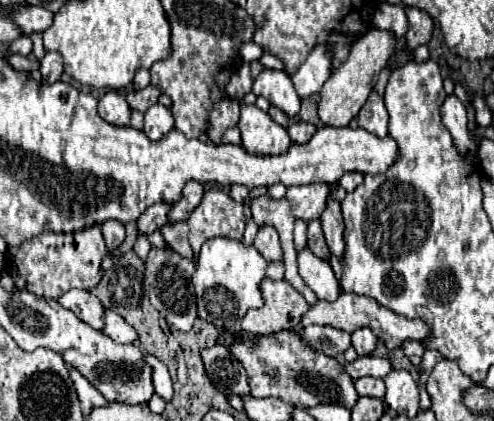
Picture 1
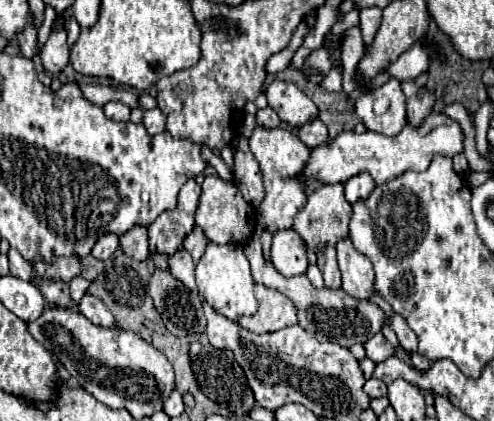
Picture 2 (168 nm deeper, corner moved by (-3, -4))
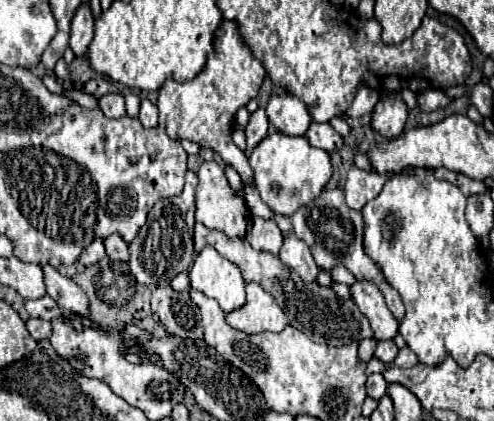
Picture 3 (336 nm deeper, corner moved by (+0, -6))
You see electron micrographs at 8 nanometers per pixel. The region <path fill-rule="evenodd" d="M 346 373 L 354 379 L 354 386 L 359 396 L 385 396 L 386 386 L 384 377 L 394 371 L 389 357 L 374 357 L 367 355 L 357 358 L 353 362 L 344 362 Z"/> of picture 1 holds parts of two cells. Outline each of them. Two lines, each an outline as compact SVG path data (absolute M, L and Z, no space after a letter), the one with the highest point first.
M367 355L357 358L353 362L344 362L346 373L354 380L360 377L384 378L391 371L394 371L393 364L389 357L374 357Z
M360 377L360 379L354 380L354 386L359 396L381 399L386 393L384 378Z

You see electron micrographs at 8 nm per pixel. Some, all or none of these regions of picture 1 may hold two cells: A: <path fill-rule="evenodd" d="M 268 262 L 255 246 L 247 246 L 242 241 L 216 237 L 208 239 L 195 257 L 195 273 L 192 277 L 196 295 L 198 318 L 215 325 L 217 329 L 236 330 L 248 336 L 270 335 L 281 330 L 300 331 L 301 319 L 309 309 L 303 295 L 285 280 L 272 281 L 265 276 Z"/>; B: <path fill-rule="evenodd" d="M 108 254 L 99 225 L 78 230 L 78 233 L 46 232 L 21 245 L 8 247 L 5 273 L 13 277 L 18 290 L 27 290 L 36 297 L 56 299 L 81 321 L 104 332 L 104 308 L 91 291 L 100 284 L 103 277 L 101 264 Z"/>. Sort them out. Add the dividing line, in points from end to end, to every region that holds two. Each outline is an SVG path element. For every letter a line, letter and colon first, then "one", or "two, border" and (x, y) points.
A: two, border (265, 276), (259, 283), (263, 303), (258, 308), (250, 309), (240, 319), (241, 331)
B: two, border (90, 292), (82, 288), (71, 288), (63, 292), (56, 300)

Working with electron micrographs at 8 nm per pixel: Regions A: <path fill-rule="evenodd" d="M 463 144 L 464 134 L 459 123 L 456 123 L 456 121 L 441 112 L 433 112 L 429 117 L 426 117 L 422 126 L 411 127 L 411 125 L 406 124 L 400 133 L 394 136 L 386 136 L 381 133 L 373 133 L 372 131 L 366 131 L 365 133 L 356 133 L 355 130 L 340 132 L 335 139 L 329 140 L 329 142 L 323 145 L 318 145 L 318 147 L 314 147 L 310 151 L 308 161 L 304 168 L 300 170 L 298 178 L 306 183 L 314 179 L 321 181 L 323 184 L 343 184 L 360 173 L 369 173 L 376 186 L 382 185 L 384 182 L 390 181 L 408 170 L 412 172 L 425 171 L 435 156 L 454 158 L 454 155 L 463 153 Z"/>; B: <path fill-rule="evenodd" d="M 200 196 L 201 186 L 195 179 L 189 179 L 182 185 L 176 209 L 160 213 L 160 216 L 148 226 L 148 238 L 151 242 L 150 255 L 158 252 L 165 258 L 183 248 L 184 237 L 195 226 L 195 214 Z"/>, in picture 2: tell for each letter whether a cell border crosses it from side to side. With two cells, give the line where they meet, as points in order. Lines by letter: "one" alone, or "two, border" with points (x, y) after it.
A: one
B: one

